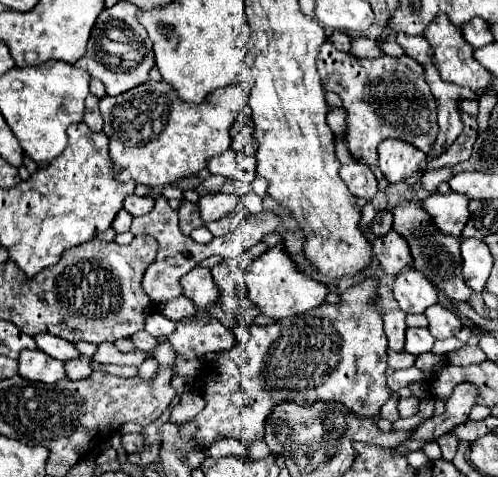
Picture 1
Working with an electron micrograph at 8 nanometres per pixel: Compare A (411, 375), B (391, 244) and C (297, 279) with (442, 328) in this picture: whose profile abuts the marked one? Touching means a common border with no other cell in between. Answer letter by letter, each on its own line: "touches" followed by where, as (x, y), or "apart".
A: apart
B: apart
C: apart

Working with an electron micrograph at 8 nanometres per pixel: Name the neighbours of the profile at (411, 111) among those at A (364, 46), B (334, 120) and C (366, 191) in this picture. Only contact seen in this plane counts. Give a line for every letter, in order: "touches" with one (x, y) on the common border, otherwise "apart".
A: touches (364, 57)
B: touches (347, 120)
C: touches (361, 162)

